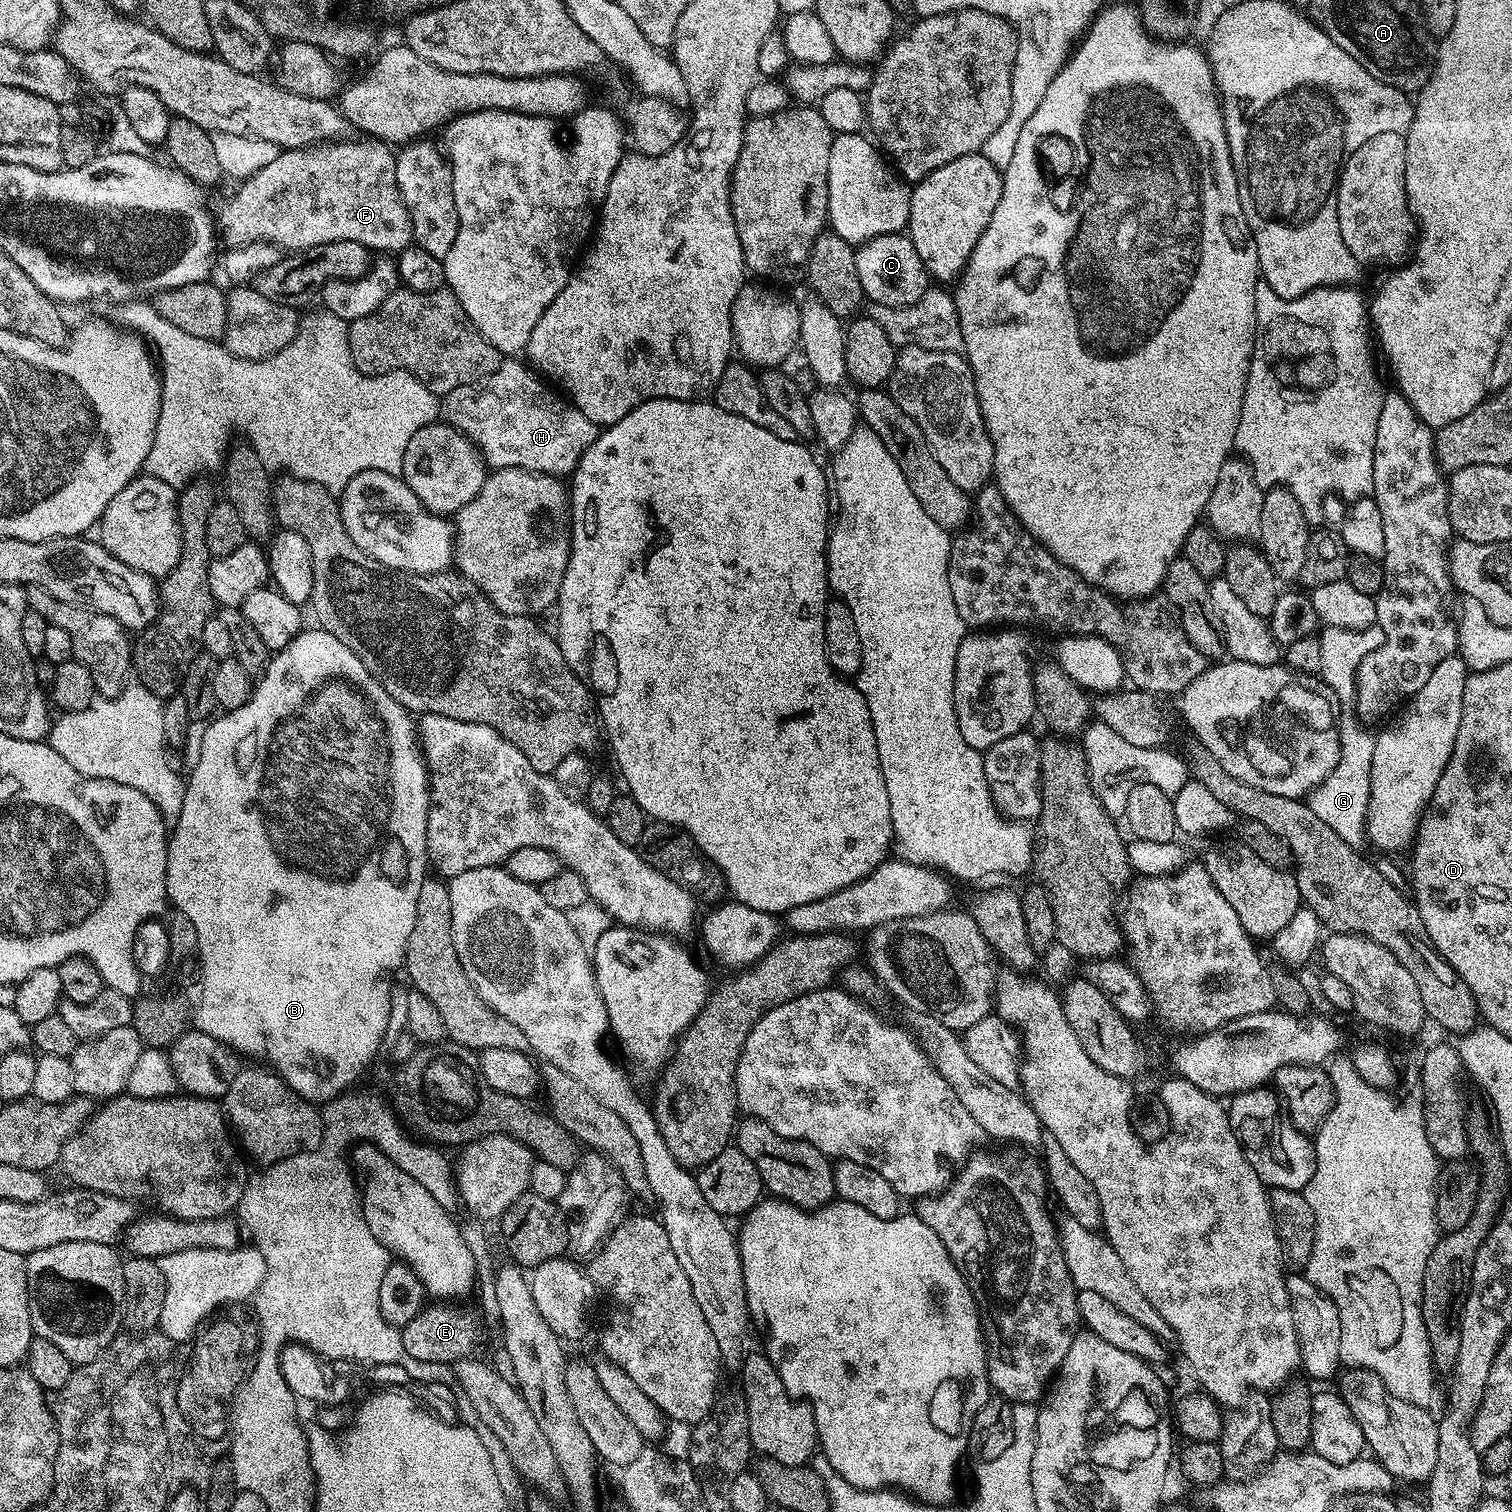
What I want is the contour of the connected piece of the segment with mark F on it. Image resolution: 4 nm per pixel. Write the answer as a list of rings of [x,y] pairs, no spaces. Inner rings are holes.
[[[334,142],[323,150],[284,150],[281,151],[274,162],[266,162],[257,172],[252,173],[243,181],[244,184],[224,205],[220,208],[220,224],[218,232],[224,235],[224,240],[228,246],[241,246],[246,244],[268,244],[277,250],[283,250],[288,254],[305,252],[307,248],[322,246],[330,242],[362,242],[369,250],[376,248],[380,252],[392,252],[399,254],[402,249],[409,247],[413,243],[412,239],[412,219],[404,205],[402,194],[398,190],[398,178],[396,177],[396,152],[389,145],[383,142],[364,142],[368,144],[340,144],[344,142]]]

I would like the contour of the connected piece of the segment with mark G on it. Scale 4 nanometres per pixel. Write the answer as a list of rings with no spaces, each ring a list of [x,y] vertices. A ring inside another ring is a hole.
[[[1379,626],[1362,630],[1342,630],[1341,628],[1321,627],[1318,632],[1322,646],[1322,666],[1318,673],[1319,679],[1334,690],[1340,703],[1340,758],[1336,769],[1327,779],[1312,790],[1306,803],[1342,842],[1357,850],[1366,844],[1366,825],[1368,822],[1368,803],[1370,802],[1370,770],[1374,762],[1374,742],[1376,737],[1373,729],[1360,728],[1362,716],[1356,706],[1356,671],[1366,654],[1378,650],[1384,645],[1384,635]]]

